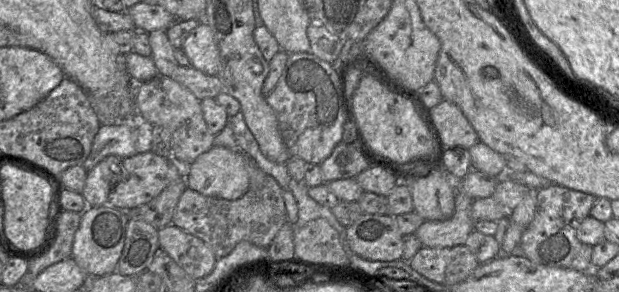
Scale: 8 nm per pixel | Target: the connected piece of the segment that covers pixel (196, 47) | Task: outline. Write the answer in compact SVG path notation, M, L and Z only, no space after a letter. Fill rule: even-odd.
M200 21L183 43L191 66L206 75L218 76L220 69L220 50L211 27Z

